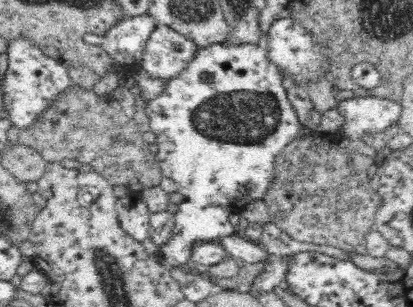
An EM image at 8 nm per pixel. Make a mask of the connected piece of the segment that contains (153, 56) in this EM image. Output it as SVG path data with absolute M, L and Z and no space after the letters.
M158 24L149 36L138 63L150 74L150 78L170 80L187 68L199 48L183 33Z

